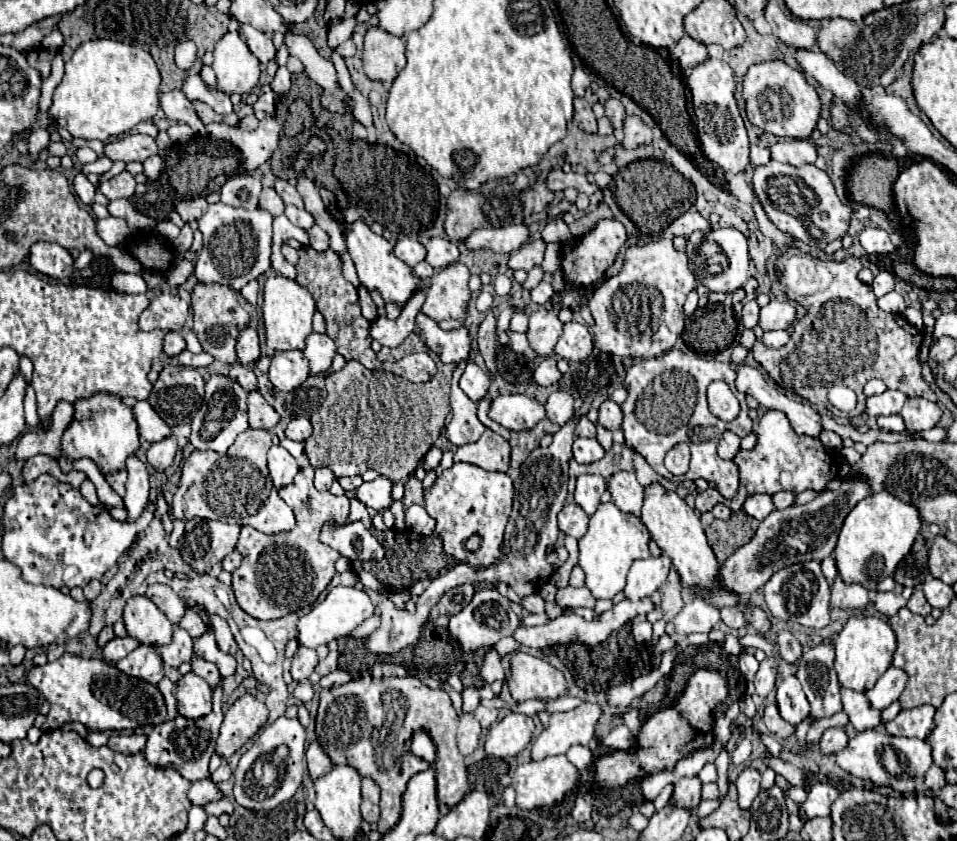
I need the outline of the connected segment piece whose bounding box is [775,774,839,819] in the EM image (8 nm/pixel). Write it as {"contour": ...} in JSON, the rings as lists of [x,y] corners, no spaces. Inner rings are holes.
{"contour":[[[776,774],[775,784],[784,790],[788,813],[799,815],[799,811],[803,811],[807,819],[827,817],[831,803],[839,797],[839,791],[837,791],[835,787],[831,787],[831,785],[827,785],[827,783],[817,783],[817,785],[813,785],[813,787],[809,789],[809,795],[807,795],[805,803],[797,805],[792,799],[789,799],[788,789],[790,786],[782,775]],[[791,807],[793,807],[793,811],[791,811]]]}

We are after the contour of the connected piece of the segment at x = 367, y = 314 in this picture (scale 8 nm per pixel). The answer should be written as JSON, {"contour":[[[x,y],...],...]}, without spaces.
{"contour":[[[359,287],[359,303],[361,303],[361,311],[363,311],[363,317],[367,321],[375,321],[377,319],[377,305],[371,301],[369,297],[369,291],[365,287]]]}

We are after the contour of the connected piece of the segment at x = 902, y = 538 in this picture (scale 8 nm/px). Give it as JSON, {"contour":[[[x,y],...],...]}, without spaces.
{"contour":[[[889,491],[873,493],[859,501],[853,511],[847,515],[837,547],[833,551],[837,561],[837,571],[847,583],[863,583],[869,591],[877,587],[877,583],[889,575],[893,575],[897,563],[911,551],[915,537],[921,531],[921,515],[917,507],[897,499]]]}

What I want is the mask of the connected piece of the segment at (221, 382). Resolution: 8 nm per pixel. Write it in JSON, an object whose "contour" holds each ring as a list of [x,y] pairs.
{"contour":[[[213,375],[205,385],[205,399],[203,407],[197,411],[197,415],[191,421],[191,445],[199,451],[217,451],[219,455],[225,455],[225,451],[233,445],[239,433],[249,429],[247,423],[247,391],[225,375]]]}

